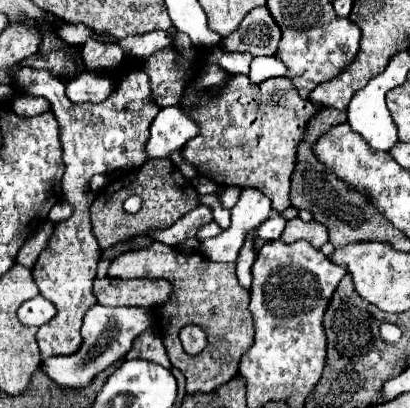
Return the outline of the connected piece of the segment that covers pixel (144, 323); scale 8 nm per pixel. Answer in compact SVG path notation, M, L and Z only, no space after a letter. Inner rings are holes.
M94 304L84 316L82 354L72 354L66 358L48 358L44 360L42 368L60 386L88 386L98 372L106 370L116 360L126 356L126 352L132 346L132 340L154 324L156 316L148 308L110 308ZM96 334L98 334L98 346L96 346Z

